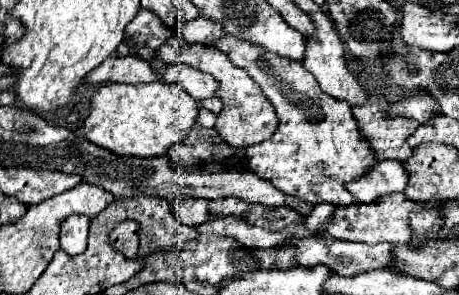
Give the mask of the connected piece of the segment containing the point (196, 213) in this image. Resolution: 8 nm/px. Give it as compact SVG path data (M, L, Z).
M177 198L171 202L171 208L173 208L179 222L183 222L189 228L197 228L199 224L211 220L211 214L207 214L207 202L211 202L211 200L207 200L207 198L205 200L203 198Z

